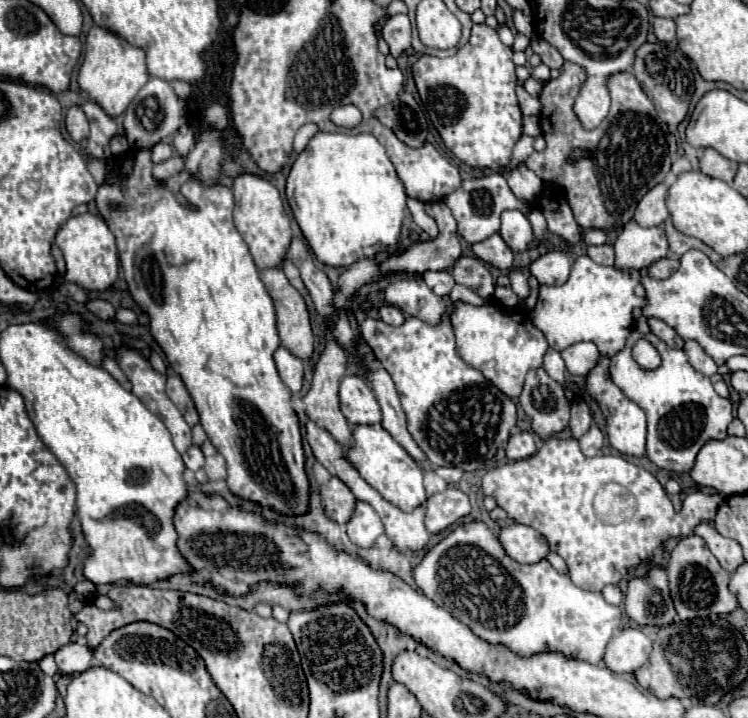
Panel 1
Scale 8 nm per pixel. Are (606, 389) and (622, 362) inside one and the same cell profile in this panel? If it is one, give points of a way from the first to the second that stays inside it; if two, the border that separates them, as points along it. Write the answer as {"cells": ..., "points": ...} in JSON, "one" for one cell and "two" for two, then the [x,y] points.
{"cells":"two","points":[[610,358],[609,375],[611,379],[631,401],[634,401],[645,412],[647,422],[645,459]]}

